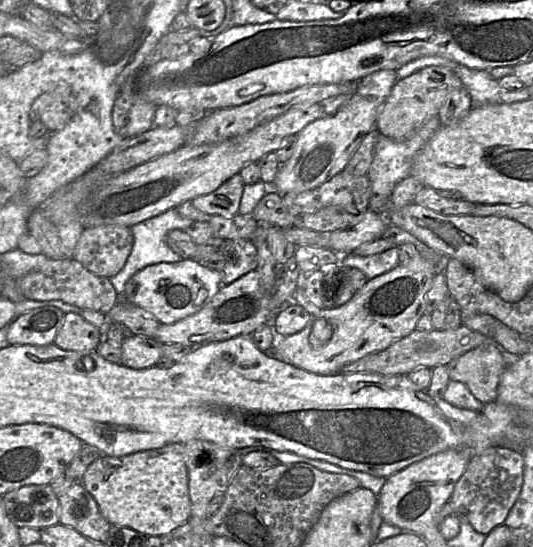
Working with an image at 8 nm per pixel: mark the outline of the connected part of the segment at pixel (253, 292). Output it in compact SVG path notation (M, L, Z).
M252 270L230 284L220 287L198 312L173 324L161 324L154 339L161 344L181 344L193 349L229 340L241 335L252 335L275 317L275 301L261 286L258 272Z

